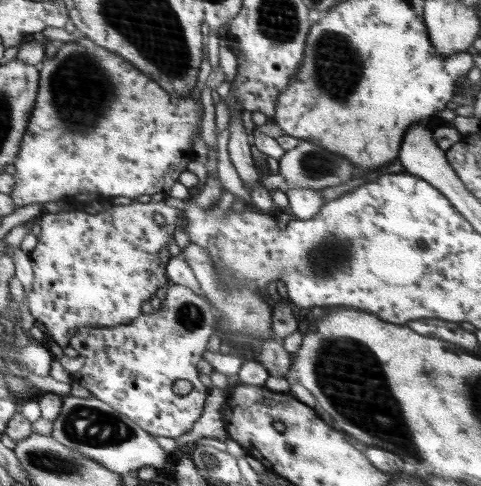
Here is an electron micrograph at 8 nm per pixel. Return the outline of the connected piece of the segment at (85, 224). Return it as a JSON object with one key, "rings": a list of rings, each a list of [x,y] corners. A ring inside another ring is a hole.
{"rings":[[[133,200],[126,206],[114,206],[110,212],[88,214],[80,212],[49,213],[40,216],[41,235],[37,247],[29,254],[34,263],[35,290],[27,294],[30,311],[61,347],[72,345],[72,336],[82,327],[114,327],[130,324],[143,315],[142,306],[160,290],[171,285],[169,264],[173,260],[170,242],[184,226],[186,216],[180,208],[168,206],[165,200],[144,203]],[[156,214],[165,217],[165,225],[156,222]]]}

